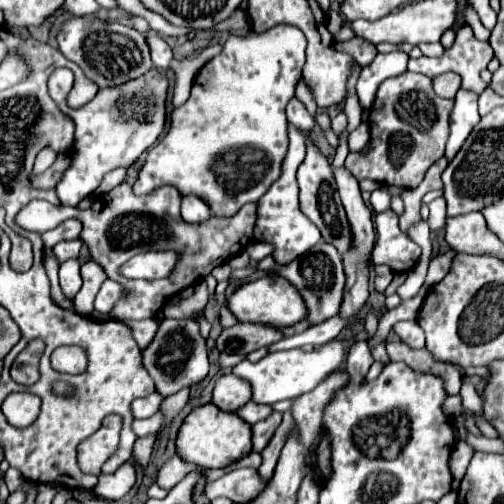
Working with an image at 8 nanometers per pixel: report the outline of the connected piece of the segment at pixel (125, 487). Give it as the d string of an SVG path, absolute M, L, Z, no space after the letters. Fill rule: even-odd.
M126 461L116 473L101 474L94 487L94 493L98 497L114 501L114 499L122 499L134 487L134 483L136 483L136 465L132 461Z

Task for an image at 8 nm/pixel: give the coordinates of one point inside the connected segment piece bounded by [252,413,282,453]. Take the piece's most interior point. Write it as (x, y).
(262, 432)

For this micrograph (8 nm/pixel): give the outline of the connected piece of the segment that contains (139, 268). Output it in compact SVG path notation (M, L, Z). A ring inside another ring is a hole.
M154 251L132 257L122 269L128 279L166 279L172 275L178 259L172 259L172 251Z

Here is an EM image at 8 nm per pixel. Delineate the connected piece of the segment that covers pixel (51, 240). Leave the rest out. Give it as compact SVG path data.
M68 219L64 221L62 225L58 225L56 229L48 231L42 235L42 241L44 241L44 247L52 249L56 243L60 241L72 241L72 239L80 239L80 233L82 233L82 223L76 221L76 219Z

